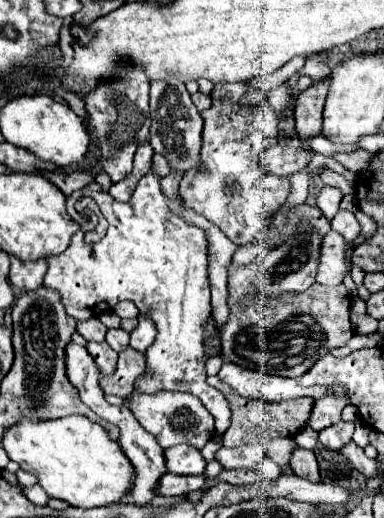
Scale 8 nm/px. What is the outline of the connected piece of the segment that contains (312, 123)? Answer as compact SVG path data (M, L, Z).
M324 80L320 84L312 84L306 92L300 92L296 96L296 102L292 106L296 130L300 134L300 146L306 148L306 150L310 148L306 144L306 140L312 134L320 134L320 130L322 130L322 106L324 106L324 100L326 100L328 82L330 80Z

